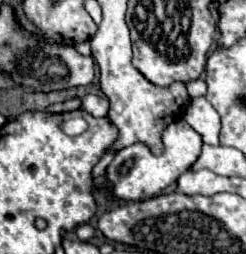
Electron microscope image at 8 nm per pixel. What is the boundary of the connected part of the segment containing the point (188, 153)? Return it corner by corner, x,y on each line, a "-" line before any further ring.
178,120
170,124
164,134
166,134
166,152
160,156
154,156
148,150
148,146
140,142
118,150
112,164
106,168
104,192
116,200
148,200
164,192
168,186
172,186
178,180
178,176
184,174
198,158
202,148
202,138
186,120

